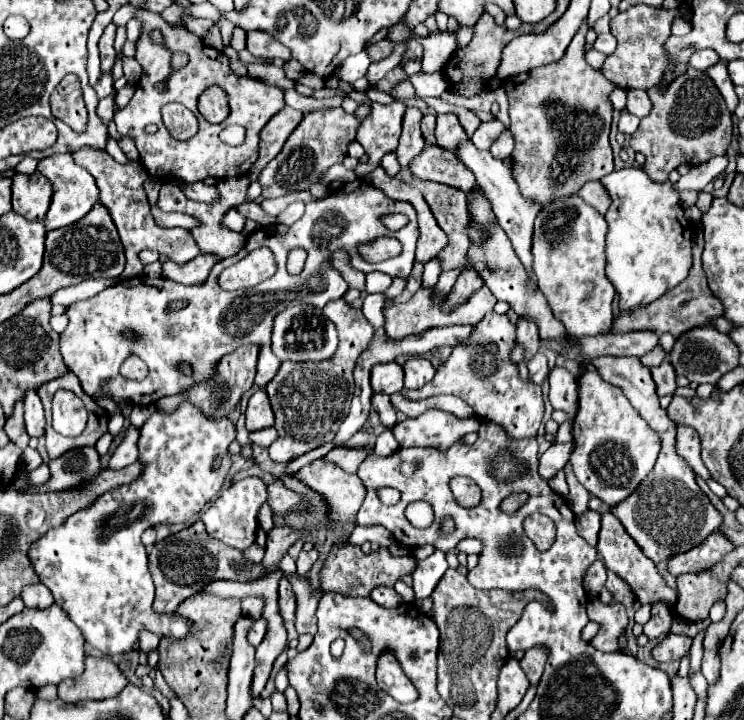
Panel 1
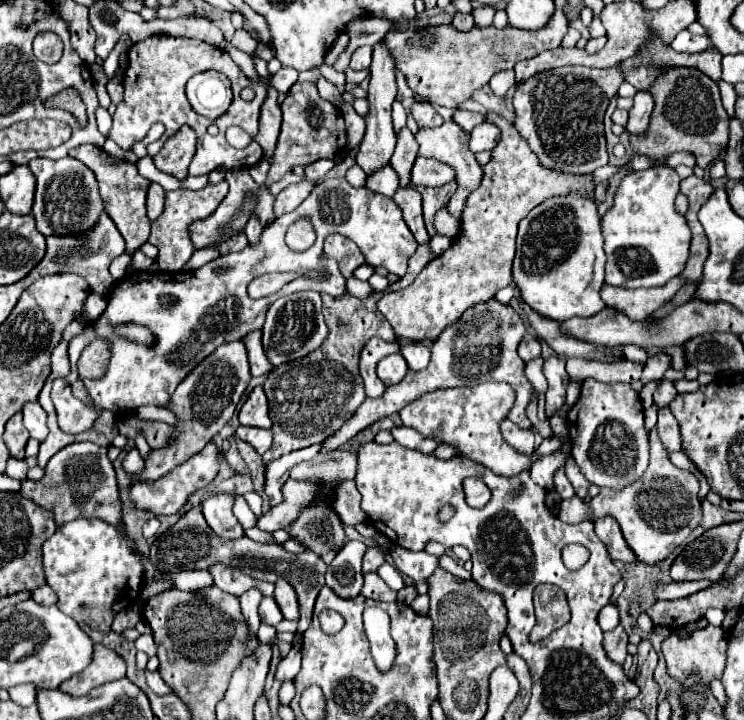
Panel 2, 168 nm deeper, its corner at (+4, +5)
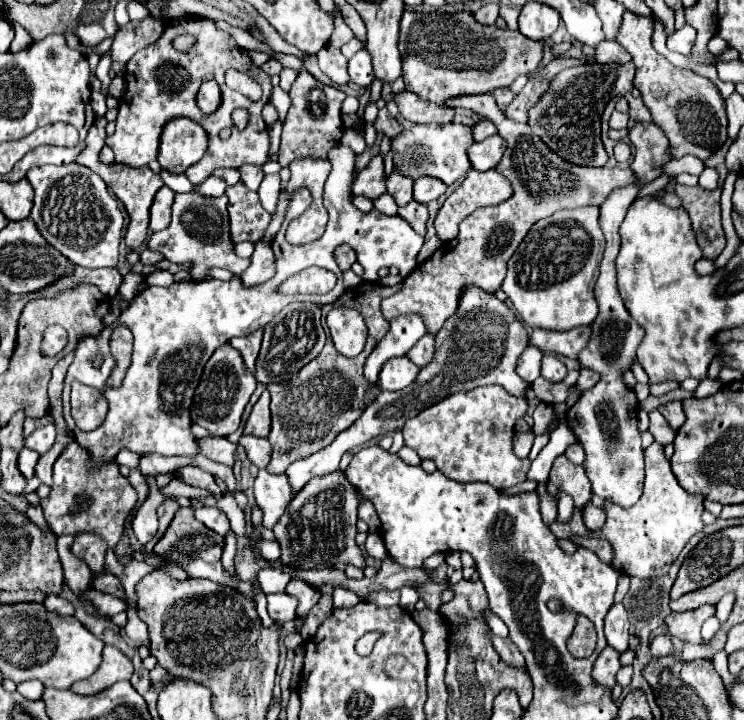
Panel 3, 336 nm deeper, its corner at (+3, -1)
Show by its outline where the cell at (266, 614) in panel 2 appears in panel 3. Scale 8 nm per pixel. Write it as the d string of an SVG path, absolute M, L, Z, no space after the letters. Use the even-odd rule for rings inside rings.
M269 594L267 596L267 610L269 610L269 616L273 618L273 622L277 624L285 624L289 620L295 618L295 604L297 600L293 600L289 594Z

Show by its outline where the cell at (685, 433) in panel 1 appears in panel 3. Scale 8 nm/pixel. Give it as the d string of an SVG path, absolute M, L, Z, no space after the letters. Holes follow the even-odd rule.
M654 410L649 415L649 428L648 430L653 434L655 440L662 445L673 442L676 436L676 431L672 430L665 421L663 415Z

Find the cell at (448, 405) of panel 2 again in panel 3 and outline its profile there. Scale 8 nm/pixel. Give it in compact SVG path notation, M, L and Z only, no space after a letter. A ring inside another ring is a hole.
M481 386L469 392L457 392L423 412L409 418L403 426L405 446L413 448L421 458L431 458L437 468L459 482L483 480L497 490L517 486L527 480L529 458L517 458L513 452L513 426L525 414L527 400L509 394L501 386Z

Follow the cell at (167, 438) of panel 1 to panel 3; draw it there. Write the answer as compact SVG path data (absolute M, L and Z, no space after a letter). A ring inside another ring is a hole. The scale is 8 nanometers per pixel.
M79 532L79 534L75 534L75 540L69 550L73 556L83 560L93 574L107 572L107 568L105 568L107 544L101 536L95 536L93 532Z

